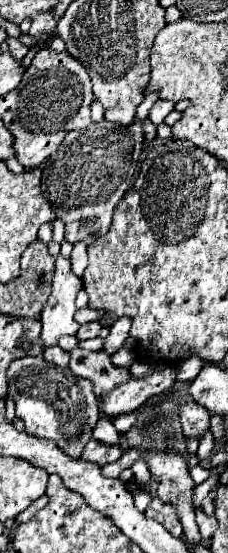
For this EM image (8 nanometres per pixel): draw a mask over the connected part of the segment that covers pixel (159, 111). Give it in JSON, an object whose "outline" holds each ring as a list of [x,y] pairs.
{"outline":[[[160,99],[160,101],[156,101],[154,107],[150,109],[148,119],[150,119],[154,125],[160,125],[160,123],[164,123],[164,117],[166,117],[172,109],[174,109],[174,103],[172,103],[172,101],[164,101],[164,99]]]}

